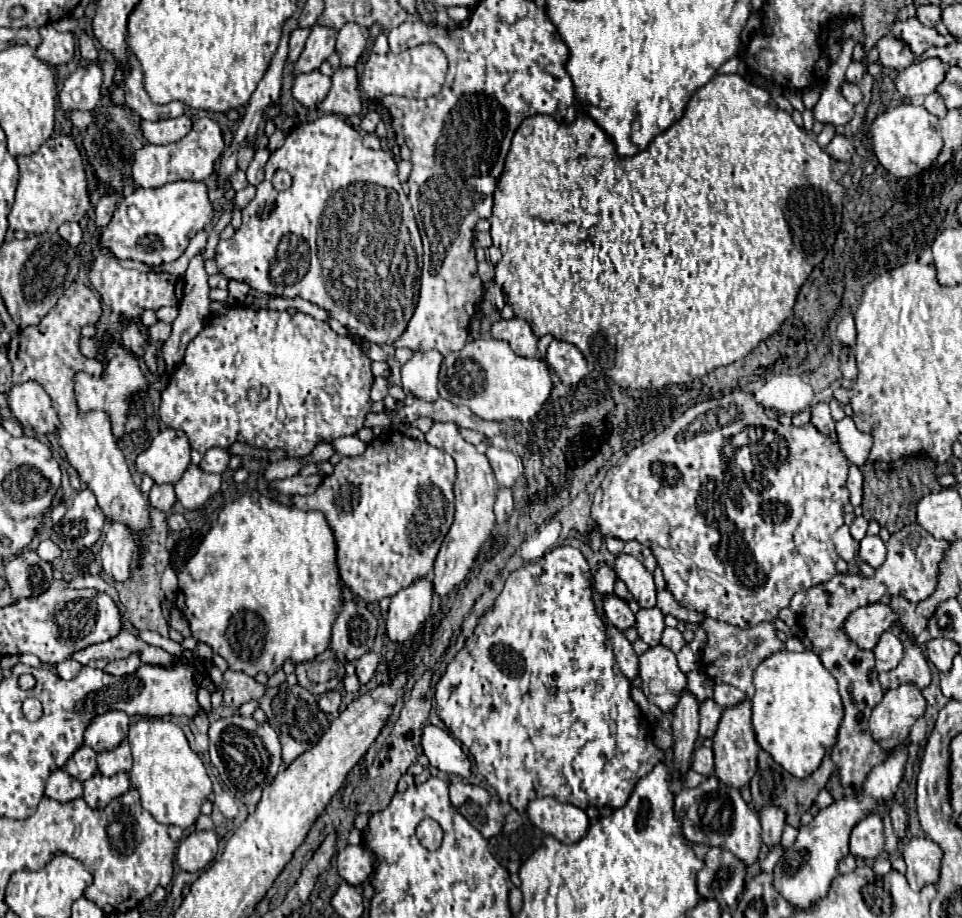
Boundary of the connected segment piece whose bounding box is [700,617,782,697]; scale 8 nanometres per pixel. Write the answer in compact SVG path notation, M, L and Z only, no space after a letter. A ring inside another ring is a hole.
M706 617L700 627L708 635L708 643L702 653L702 669L704 673L714 681L714 683L730 683L744 691L748 697L754 695L754 685L752 685L752 673L762 663L766 657L782 649L782 641L776 637L776 627L774 623L760 623L754 629L738 629L734 625L726 625L720 621L714 621Z

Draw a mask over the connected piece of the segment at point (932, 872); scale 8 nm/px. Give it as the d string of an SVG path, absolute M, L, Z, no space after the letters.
M916 837L904 843L902 857L906 861L906 879L914 891L922 889L928 883L938 881L942 851L928 837Z

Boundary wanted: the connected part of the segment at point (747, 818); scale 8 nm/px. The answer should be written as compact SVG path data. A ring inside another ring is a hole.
M710 775L702 785L684 789L676 795L676 807L682 817L682 833L692 843L704 843L708 847L720 847L732 851L740 861L752 865L760 853L760 821L746 805L740 791L722 783L716 775Z

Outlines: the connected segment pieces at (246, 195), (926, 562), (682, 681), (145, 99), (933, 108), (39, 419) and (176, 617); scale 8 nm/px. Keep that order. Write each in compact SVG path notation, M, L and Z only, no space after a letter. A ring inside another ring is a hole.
M248 185L248 187L242 189L242 191L238 191L238 193L234 195L234 201L232 201L234 209L242 209L242 207L246 207L248 201L254 197L254 193L256 193L256 189L254 189L252 185Z
M906 525L902 531L894 533L888 541L886 561L876 569L872 577L866 575L834 575L830 581L810 587L808 591L796 593L790 601L790 609L798 619L798 627L804 637L812 643L816 655L824 663L824 667L836 677L838 693L844 703L844 719L838 729L838 741L830 751L832 761L836 763L836 773L844 785L860 789L866 775L874 765L884 761L886 753L872 739L868 729L868 717L872 709L880 703L884 691L878 687L878 673L874 667L874 653L868 649L858 649L850 637L844 633L844 623L850 613L858 607L866 607L870 603L880 601L882 595L902 595L910 601L922 601L930 597L936 589L938 565L942 561L946 541L934 539L920 525Z
M650 647L646 653L640 655L640 667L638 667L638 675L642 679L642 691L648 697L648 701L652 701L654 705L658 705L662 711L672 711L674 705L678 703L678 697L682 693L682 689L686 689L686 675L680 671L678 663L676 663L676 655L662 647ZM650 681L660 681L666 685L666 693L652 693L650 691Z
M134 65L124 81L124 93L126 93L126 105L146 121L160 121L179 117L184 114L184 104L180 101L173 101L167 105L156 105L150 101L150 97L144 91L142 85L142 69Z
M936 91L930 93L930 95L924 99L924 107L926 107L932 115L936 115L938 119L944 119L944 115L946 115L946 105L944 105L942 97L940 97Z
M34 381L14 385L6 395L12 415L20 423L28 423L36 433L58 433L58 413L50 401L50 395Z
M172 607L172 609L170 609L170 627L178 629L184 637L188 637L188 635L190 635L190 627L186 625L186 619L182 617L182 613L180 613L176 607Z

